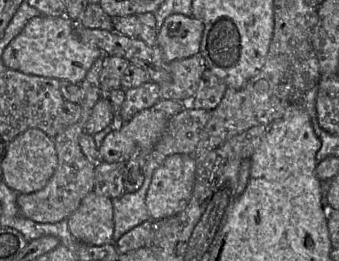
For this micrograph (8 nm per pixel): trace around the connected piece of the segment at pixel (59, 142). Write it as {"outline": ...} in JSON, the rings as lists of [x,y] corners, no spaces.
{"outline":[[[105,54],[101,55],[91,66],[84,80],[80,83],[83,98],[79,103],[81,106],[81,117],[73,125],[65,127],[54,139],[57,153],[57,168],[47,185],[36,192],[29,194],[18,194],[17,205],[22,215],[37,223],[56,223],[68,219],[78,208],[82,199],[94,188],[95,163],[90,161],[82,152],[79,145],[79,137],[85,132],[92,108],[101,98],[99,75],[106,61]]]}

